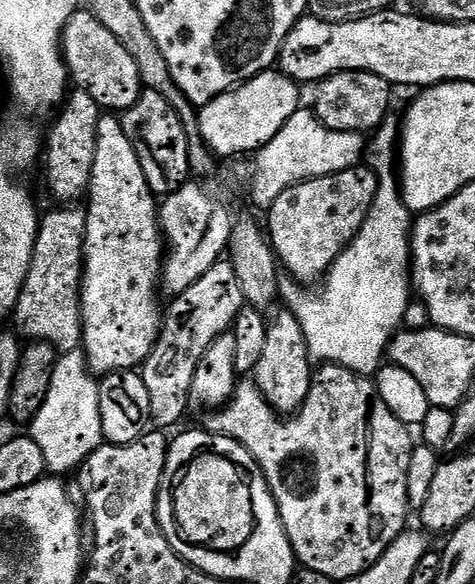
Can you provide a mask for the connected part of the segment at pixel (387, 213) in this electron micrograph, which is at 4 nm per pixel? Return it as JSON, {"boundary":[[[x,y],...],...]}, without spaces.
{"boundary":[[[389,116],[382,120],[380,126],[371,131],[367,139],[366,165],[378,180],[378,192],[374,192],[372,207],[362,228],[356,233],[348,248],[341,252],[338,260],[334,260],[326,275],[326,281],[319,287],[321,290],[317,294],[311,294],[308,291],[311,289],[301,288],[296,284],[285,285],[282,290],[287,309],[291,310],[298,324],[302,324],[302,332],[306,332],[308,354],[313,363],[341,366],[361,376],[375,375],[382,366],[388,353],[388,343],[391,342],[393,334],[401,329],[404,313],[410,301],[410,259],[414,215],[400,194],[398,143],[401,129],[401,119]]]}

